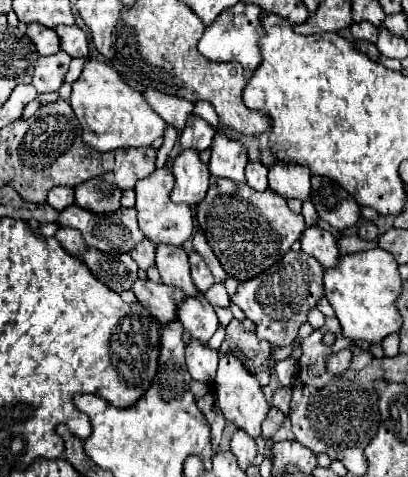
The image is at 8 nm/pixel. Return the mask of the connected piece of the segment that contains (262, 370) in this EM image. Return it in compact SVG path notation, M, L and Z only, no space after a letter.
M232 319L226 327L226 337L222 341L220 353L236 353L244 367L256 375L260 385L268 385L270 381L270 363L272 363L272 347L268 341L258 339L256 325L250 319L238 321Z

